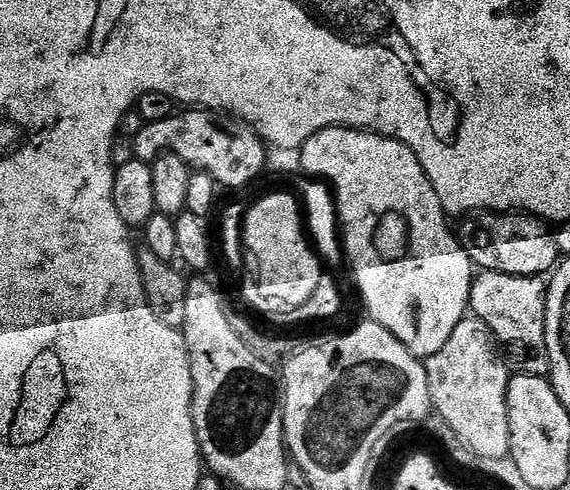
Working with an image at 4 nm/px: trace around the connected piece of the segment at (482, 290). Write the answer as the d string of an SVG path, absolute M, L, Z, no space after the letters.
M482 272L473 283L471 313L487 323L487 327L503 346L507 364L514 374L526 377L550 376L547 335L551 331L551 306L549 289L542 278Z

